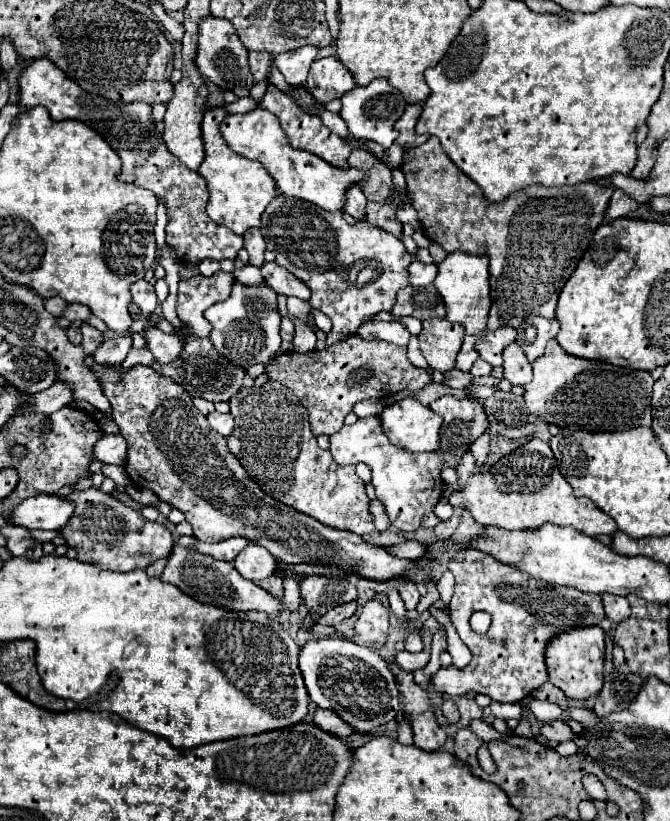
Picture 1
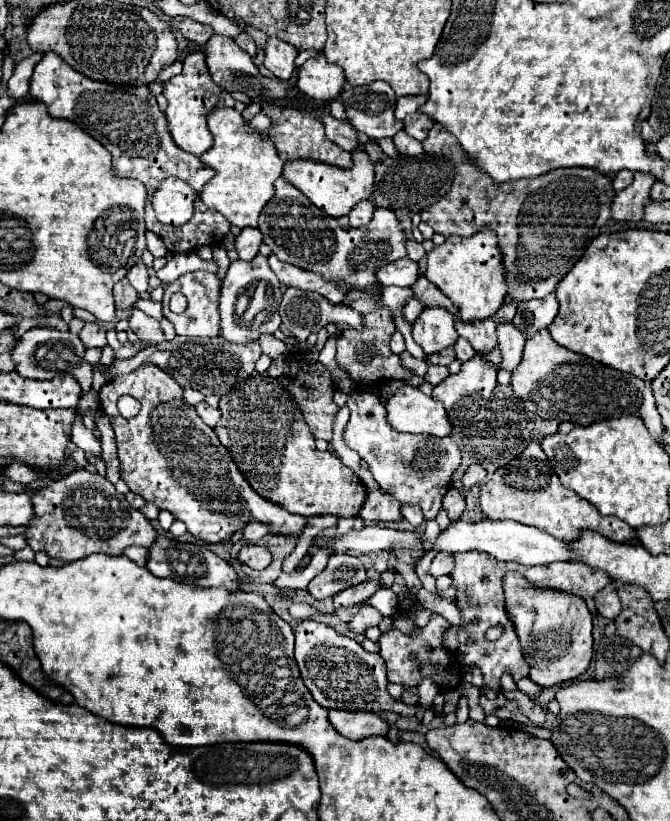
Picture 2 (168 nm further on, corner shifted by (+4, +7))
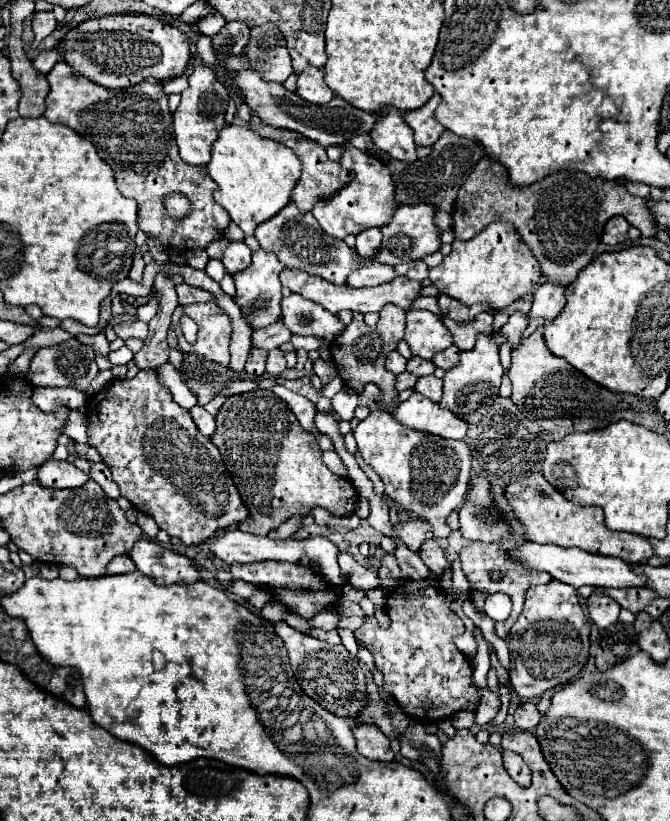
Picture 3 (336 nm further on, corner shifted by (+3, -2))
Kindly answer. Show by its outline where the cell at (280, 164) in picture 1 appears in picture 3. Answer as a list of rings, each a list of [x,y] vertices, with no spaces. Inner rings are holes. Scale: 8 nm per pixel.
[[[350,144],[345,147],[339,163],[344,169],[353,171],[355,179],[347,187],[343,187],[339,195],[333,195],[329,201],[315,203],[313,215],[319,221],[321,229],[335,239],[345,239],[347,235],[359,235],[361,229],[365,231],[369,227],[383,227],[391,223],[393,213],[397,209],[397,199],[389,167],[381,163],[377,157],[367,155]]]

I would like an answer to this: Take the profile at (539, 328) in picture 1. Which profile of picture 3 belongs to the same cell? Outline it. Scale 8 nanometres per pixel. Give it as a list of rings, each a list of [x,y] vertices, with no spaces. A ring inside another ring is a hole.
[[[551,281],[541,283],[539,289],[535,291],[529,319],[537,319],[537,317],[541,317],[545,321],[555,319],[567,301],[565,291],[567,291],[567,285],[559,285],[559,283],[551,283]]]

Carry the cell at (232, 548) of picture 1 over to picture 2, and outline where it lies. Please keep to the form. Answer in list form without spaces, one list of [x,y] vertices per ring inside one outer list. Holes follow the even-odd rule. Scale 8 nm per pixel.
[[[248,522],[248,526],[244,526],[244,540],[258,540],[262,536],[268,534],[268,526],[264,526],[262,522]]]

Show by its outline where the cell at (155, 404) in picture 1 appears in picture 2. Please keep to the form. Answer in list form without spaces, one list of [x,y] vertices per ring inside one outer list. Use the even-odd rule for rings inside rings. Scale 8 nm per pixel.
[[[142,364],[140,368],[136,368],[134,372],[130,372],[130,374],[126,374],[126,376],[116,376],[116,378],[112,378],[108,384],[104,384],[102,386],[102,390],[100,390],[100,406],[102,406],[102,410],[110,416],[110,422],[112,422],[112,428],[114,428],[114,432],[116,432],[116,444],[118,444],[118,458],[120,458],[120,468],[122,468],[122,480],[126,480],[128,482],[128,486],[130,486],[130,490],[134,492],[134,494],[140,494],[146,502],[156,502],[156,506],[160,508],[160,510],[170,510],[172,514],[174,514],[174,518],[176,520],[182,520],[186,526],[188,526],[188,532],[192,534],[192,536],[196,536],[198,540],[202,540],[202,542],[206,542],[206,544],[218,544],[218,542],[224,542],[224,540],[228,540],[234,532],[238,532],[238,530],[242,530],[244,528],[244,524],[248,524],[250,520],[258,520],[258,522],[264,522],[268,528],[270,528],[270,532],[272,534],[300,534],[306,526],[308,526],[308,520],[304,518],[304,516],[298,516],[298,514],[290,514],[286,508],[282,508],[280,504],[274,504],[274,502],[270,502],[270,500],[266,500],[266,498],[262,498],[260,494],[256,494],[254,490],[252,490],[252,486],[246,482],[246,478],[242,476],[242,472],[238,470],[238,466],[234,464],[234,460],[230,458],[230,454],[228,454],[228,450],[220,444],[220,440],[218,440],[218,436],[216,436],[216,432],[208,426],[208,424],[204,424],[202,422],[202,418],[196,414],[196,410],[192,408],[192,406],[188,406],[188,402],[184,402],[184,390],[174,382],[174,378],[172,376],[168,376],[164,370],[160,370],[158,366],[154,366],[154,364]],[[122,394],[130,394],[130,396],[134,396],[140,404],[142,404],[142,410],[134,416],[134,418],[122,418],[120,414],[118,414],[118,408],[116,408],[116,402],[118,402],[118,398],[122,396]]]

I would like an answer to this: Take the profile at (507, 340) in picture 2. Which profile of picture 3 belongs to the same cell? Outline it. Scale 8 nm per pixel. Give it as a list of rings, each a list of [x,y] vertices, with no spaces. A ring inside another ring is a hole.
[[[517,311],[517,313],[513,313],[513,315],[509,317],[509,321],[507,321],[507,325],[501,329],[501,333],[503,333],[505,339],[515,347],[517,343],[521,343],[521,335],[523,335],[523,331],[525,331],[527,325],[529,325],[527,315]]]

